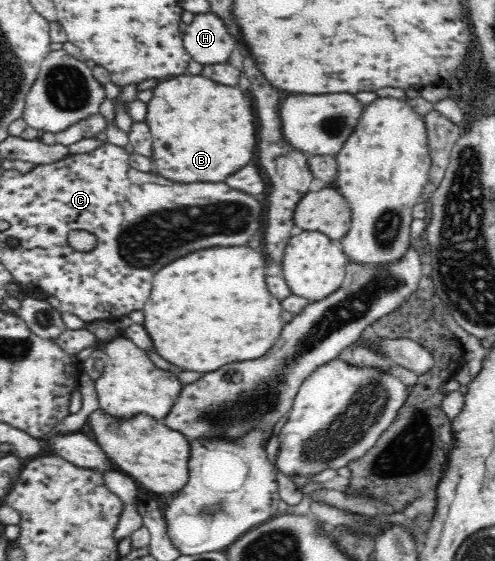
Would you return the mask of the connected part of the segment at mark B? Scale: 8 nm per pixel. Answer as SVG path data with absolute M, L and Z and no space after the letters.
M183 73L158 82L153 88L153 99L147 104L146 122L153 138L153 171L175 183L225 181L241 167L249 165L257 145L257 127L251 99L237 86L221 85L202 74Z

